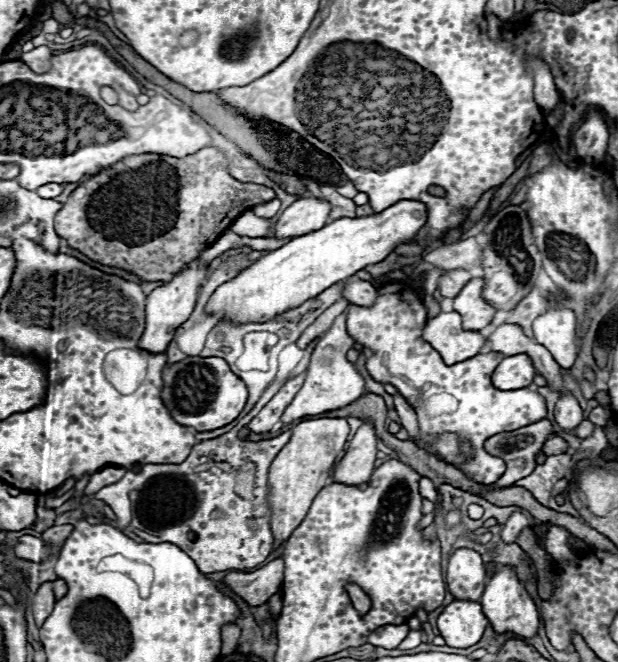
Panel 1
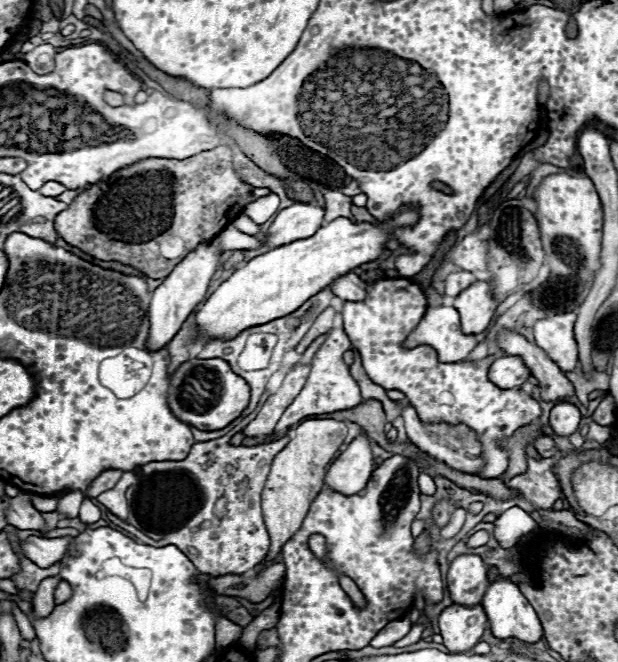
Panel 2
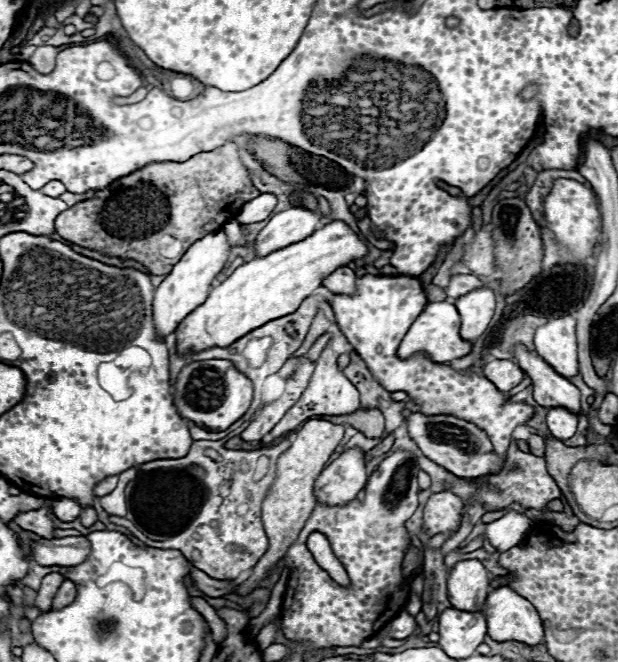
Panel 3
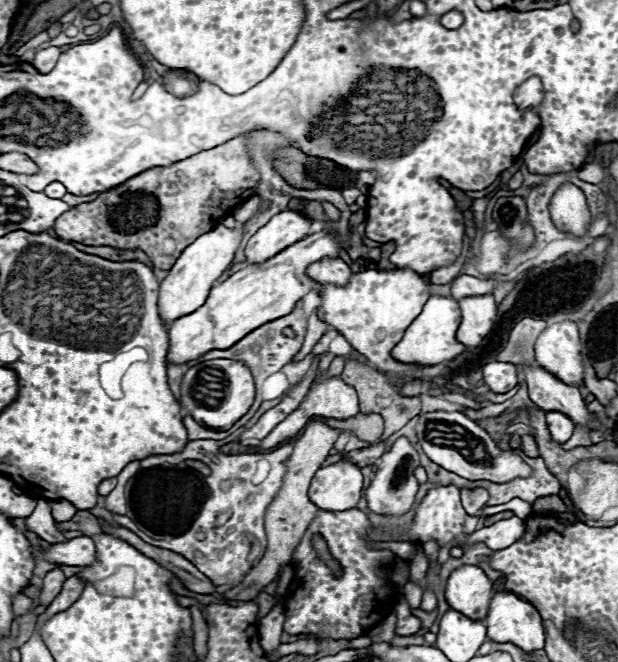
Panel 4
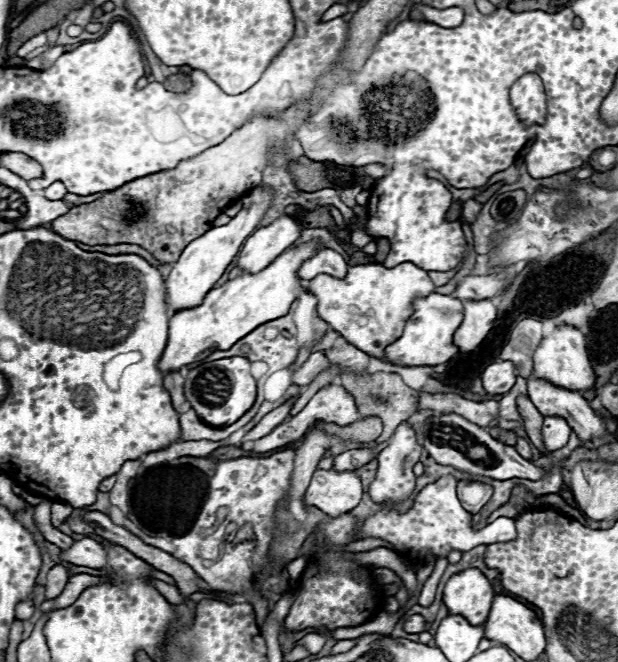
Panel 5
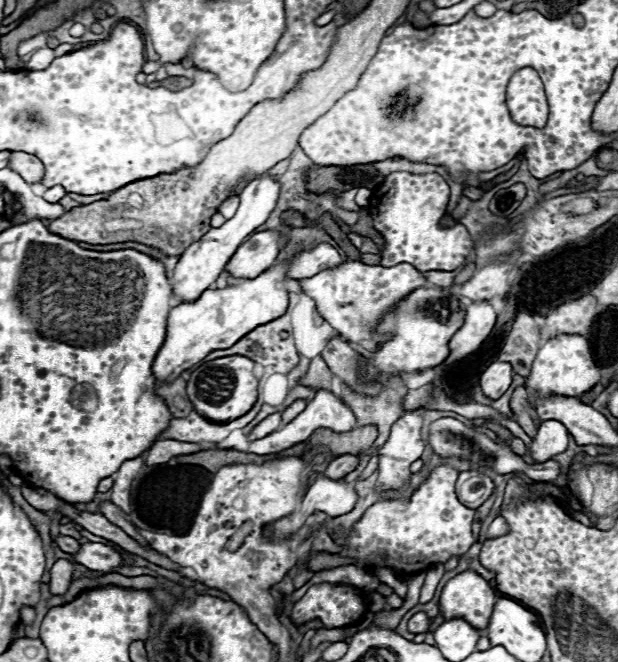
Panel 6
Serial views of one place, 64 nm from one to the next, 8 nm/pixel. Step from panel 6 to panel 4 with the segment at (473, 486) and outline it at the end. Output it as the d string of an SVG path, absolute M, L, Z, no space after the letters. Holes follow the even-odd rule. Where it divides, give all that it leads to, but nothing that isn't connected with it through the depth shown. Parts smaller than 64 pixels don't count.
M484 488L462 490L460 496L462 496L462 504L468 514L476 514L482 506L486 506L486 500L488 500L488 492Z

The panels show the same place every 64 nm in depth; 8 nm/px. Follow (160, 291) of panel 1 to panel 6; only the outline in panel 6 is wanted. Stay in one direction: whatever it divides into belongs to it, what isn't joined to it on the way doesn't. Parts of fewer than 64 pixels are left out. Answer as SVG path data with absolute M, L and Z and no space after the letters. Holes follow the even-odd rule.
M264 174L256 180L252 180L238 194L240 196L238 212L230 220L226 220L226 224L222 224L220 228L210 228L200 240L196 240L194 244L190 244L184 250L184 254L180 256L180 260L174 268L174 274L170 278L172 290L180 298L180 302L194 302L196 298L200 298L200 294L204 290L208 290L210 284L216 282L216 278L224 272L224 266L230 262L232 254L238 250L240 242L244 242L244 238L248 238L260 224L266 222L266 218L270 216L270 212L276 206L278 192L280 192L280 184L272 176Z

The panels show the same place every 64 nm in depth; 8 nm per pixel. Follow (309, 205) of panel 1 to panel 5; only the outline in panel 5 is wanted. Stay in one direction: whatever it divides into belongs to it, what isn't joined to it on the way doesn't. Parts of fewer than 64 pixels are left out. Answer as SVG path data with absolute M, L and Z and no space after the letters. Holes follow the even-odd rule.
M280 216L272 224L258 228L242 246L238 266L246 272L260 272L302 234L302 224L292 216Z

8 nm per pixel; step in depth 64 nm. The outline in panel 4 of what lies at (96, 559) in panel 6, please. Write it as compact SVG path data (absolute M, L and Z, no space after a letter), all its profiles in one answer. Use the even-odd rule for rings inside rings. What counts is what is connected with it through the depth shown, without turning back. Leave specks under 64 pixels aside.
M88 536L50 544L50 548L42 550L42 554L44 554L46 562L64 564L64 566L88 566L96 560L94 542Z

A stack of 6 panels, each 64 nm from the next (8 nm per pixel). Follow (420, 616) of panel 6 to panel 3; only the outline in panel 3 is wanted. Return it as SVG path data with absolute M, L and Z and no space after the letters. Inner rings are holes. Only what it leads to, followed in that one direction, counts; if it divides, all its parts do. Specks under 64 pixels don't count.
M402 610L390 624L388 624L388 636L394 638L394 640L402 640L402 638L408 638L416 628L416 620L406 612Z

